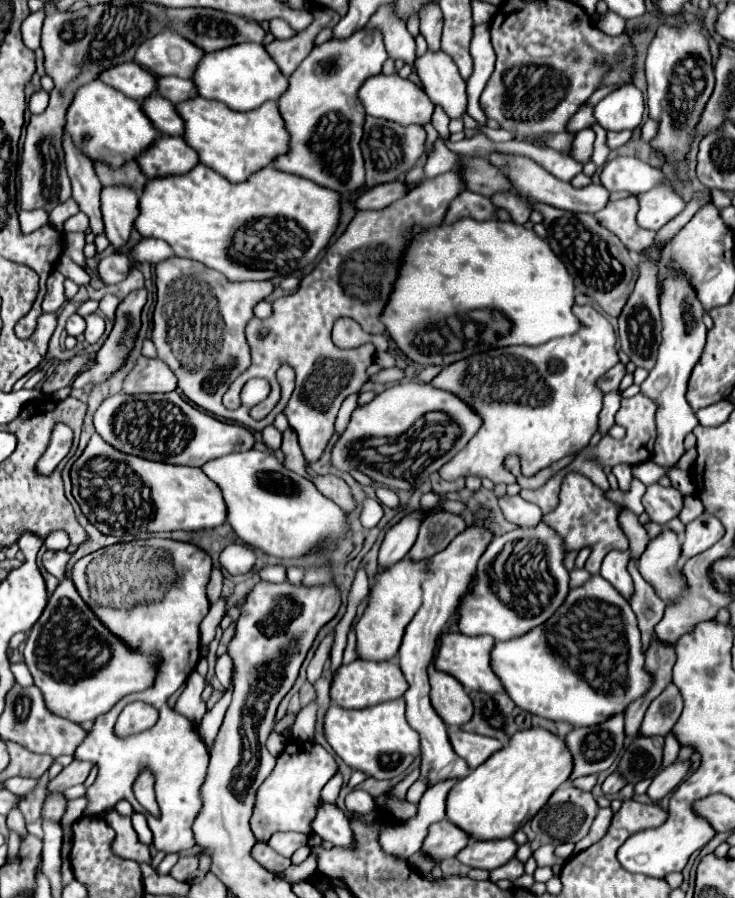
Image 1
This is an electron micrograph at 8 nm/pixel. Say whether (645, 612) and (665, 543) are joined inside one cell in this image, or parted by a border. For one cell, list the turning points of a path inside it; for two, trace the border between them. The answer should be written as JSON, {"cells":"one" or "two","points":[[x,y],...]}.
{"cells":"two","points":[[637,564],[642,578],[648,584],[651,584],[656,594],[667,603]]}

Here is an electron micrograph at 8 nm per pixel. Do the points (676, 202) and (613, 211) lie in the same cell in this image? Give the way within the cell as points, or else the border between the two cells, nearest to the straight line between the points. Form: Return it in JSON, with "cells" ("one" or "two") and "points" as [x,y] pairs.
{"cells":"two","points":[[635,195],[635,197],[637,198],[638,207],[636,214],[636,220],[638,221],[638,224],[642,228],[655,231]]}

